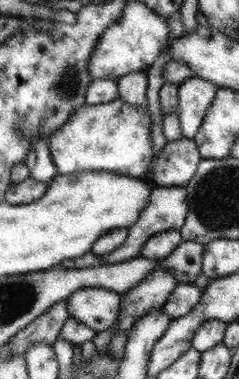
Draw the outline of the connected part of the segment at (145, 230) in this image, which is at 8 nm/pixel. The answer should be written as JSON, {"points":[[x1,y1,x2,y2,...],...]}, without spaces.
{"points":[[152,186,148,205,137,215,136,223,127,229,126,239,119,248,99,256,101,263,104,263,104,265,113,264,138,257,142,244,152,235,169,230,180,230,180,227,184,224,186,212,187,202,184,187]]}

